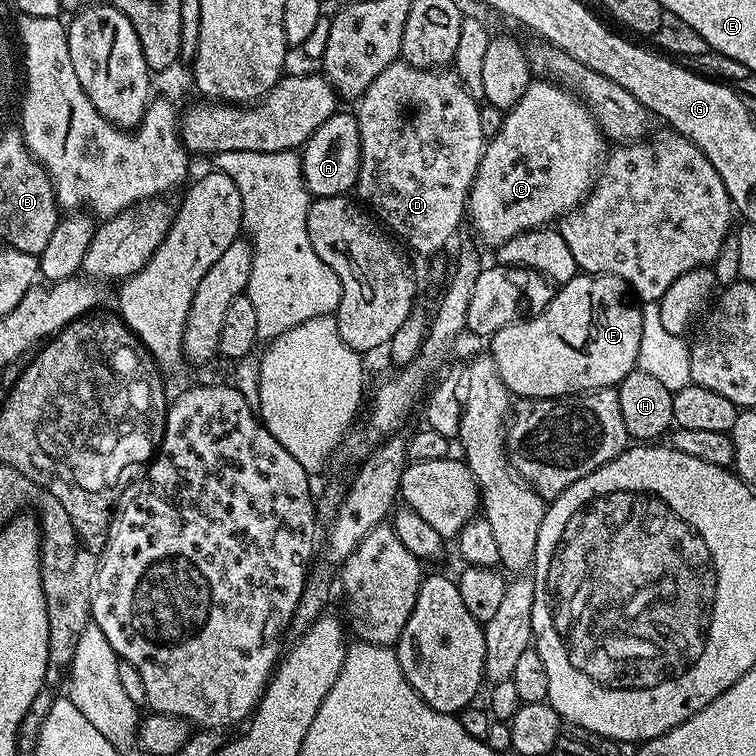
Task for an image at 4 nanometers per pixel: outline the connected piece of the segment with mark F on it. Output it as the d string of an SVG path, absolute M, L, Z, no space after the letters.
M577 274L573 280L559 285L552 300L539 316L502 326L490 338L490 355L496 373L516 398L554 400L558 396L578 396L598 388L616 388L636 368L638 342L642 342L642 311L624 281L617 276Z

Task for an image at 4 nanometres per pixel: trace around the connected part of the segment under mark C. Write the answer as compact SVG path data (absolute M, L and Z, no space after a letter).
M533 79L526 94L518 98L513 108L505 111L498 134L485 143L466 205L467 219L472 219L477 238L489 240L492 246L499 246L514 238L514 234L551 225L557 218L572 211L592 191L606 155L604 144L604 133L579 96L551 79Z

